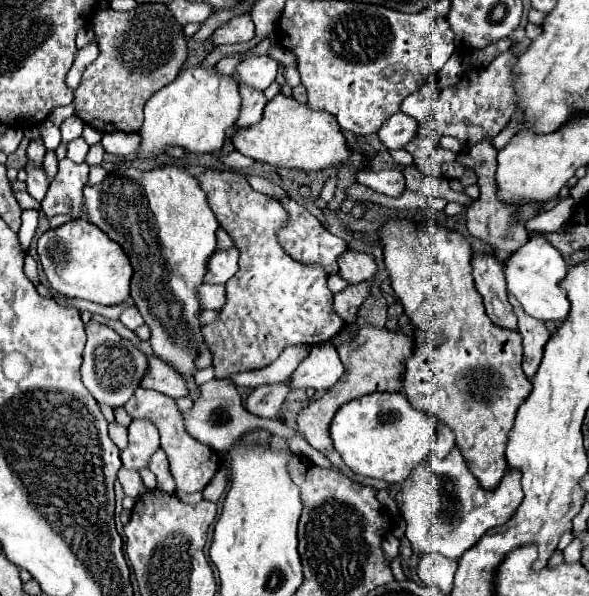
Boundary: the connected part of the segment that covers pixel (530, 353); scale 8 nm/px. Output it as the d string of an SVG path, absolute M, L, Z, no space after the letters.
M509 295L509 303L513 305L513 311L519 319L519 333L523 337L523 371L527 377L533 377L541 363L543 347L549 341L551 333L543 321L531 319L531 315L527 315L523 307L519 307L519 301L515 301L513 295Z

